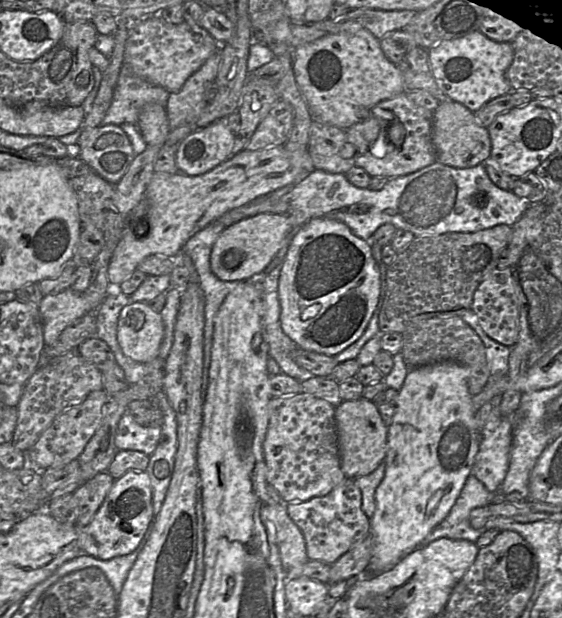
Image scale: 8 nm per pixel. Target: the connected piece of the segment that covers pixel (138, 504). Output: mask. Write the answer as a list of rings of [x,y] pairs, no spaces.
[[[129,470],[115,479],[90,523],[78,528],[81,552],[108,560],[133,552],[141,542],[153,516],[152,485],[146,472]]]

